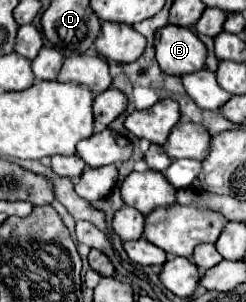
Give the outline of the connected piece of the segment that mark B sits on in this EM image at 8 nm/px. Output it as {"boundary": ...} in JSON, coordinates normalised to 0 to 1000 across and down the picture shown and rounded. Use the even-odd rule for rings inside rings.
{"boundary":[[[675,83],[642,96],[626,123],[626,162],[650,228],[683,248],[740,255],[829,228],[837,156],[805,116],[756,89]]]}

